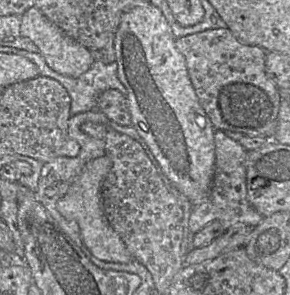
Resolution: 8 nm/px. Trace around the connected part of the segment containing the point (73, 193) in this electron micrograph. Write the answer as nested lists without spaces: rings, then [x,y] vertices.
[[[107,155],[89,161],[66,194],[58,201],[57,210],[69,223],[78,226],[84,245],[95,257],[106,262],[128,263],[133,257],[109,224],[102,207],[101,188],[111,166],[112,161]]]

